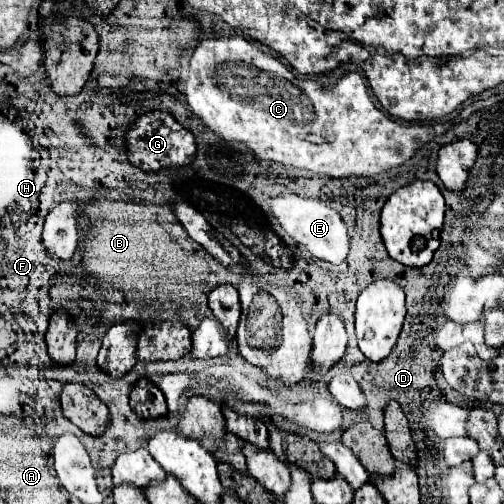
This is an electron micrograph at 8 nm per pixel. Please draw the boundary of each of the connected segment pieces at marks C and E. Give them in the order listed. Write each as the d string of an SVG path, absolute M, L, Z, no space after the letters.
M243 35L203 39L197 45L189 61L185 97L191 111L211 133L219 135L221 139L245 143L261 159L309 169L317 175L329 177L373 177L385 169L397 167L405 163L415 153L415 149L429 141L429 133L433 128L436 135L442 135L447 131L447 123L450 123L437 122L433 127L397 123L373 105L361 73L349 71L333 87L323 87L315 79L295 77L277 57L257 49L255 43Z
M285 193L285 195L271 197L269 209L275 215L277 223L285 229L285 233L295 243L307 247L317 259L323 259L323 261L329 261L329 263L341 263L347 257L347 249L349 249L347 227L345 227L341 215L337 211L333 211L331 207L327 207L323 201Z

